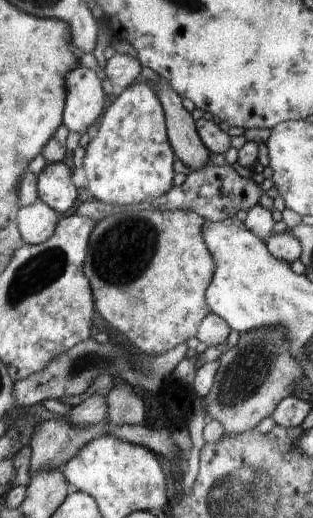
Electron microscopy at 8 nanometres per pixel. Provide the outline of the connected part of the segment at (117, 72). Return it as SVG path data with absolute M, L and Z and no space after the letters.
M116 53L112 58L107 60L103 70L107 80L114 87L123 90L140 81L143 68L137 58Z

